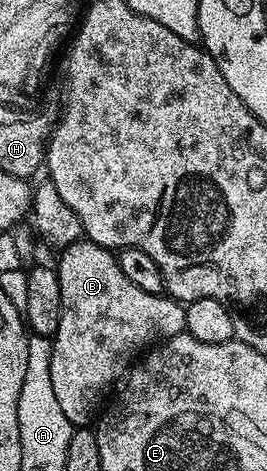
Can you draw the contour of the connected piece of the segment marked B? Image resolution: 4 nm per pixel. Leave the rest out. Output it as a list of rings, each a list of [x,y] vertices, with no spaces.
[[[80,240],[71,246],[62,247],[60,254],[63,255],[57,261],[57,269],[61,284],[61,316],[51,347],[53,392],[72,427],[83,428],[96,417],[97,411],[104,405],[103,397],[107,389],[128,373],[136,356],[142,355],[163,339],[186,331],[187,312],[184,303],[163,294],[150,294],[145,292],[145,288],[133,284],[133,280],[121,272],[116,255],[108,247],[99,246],[90,240]]]

